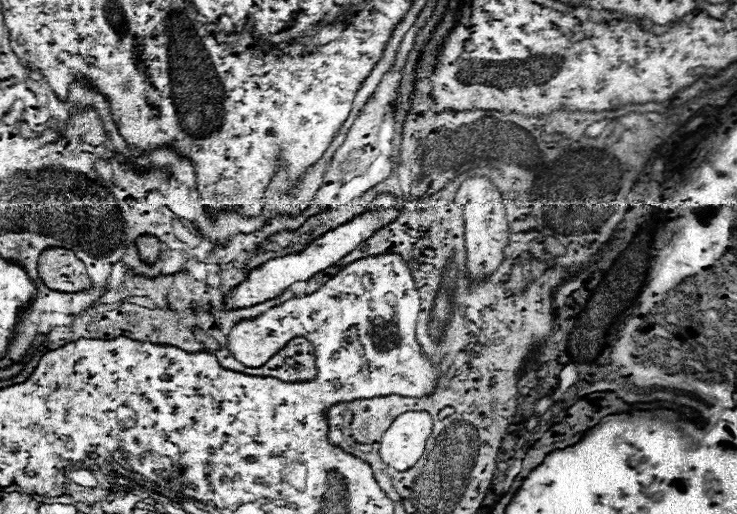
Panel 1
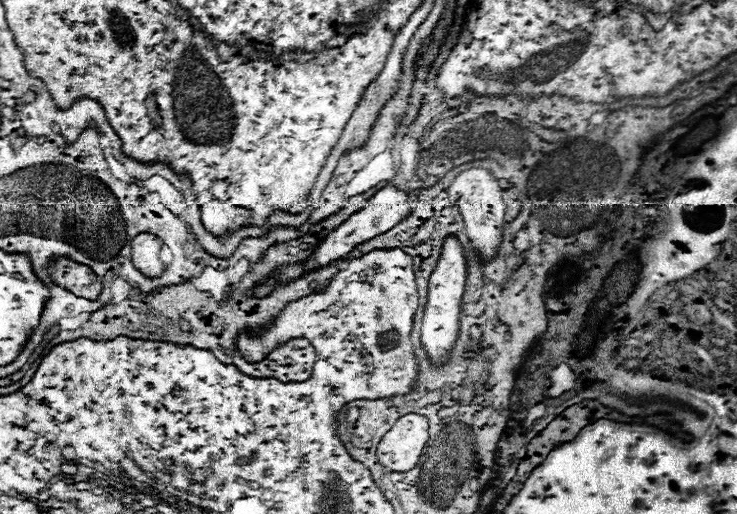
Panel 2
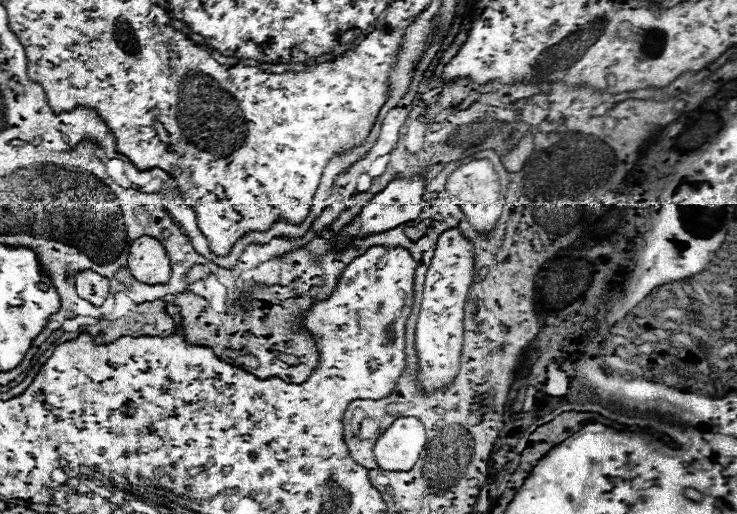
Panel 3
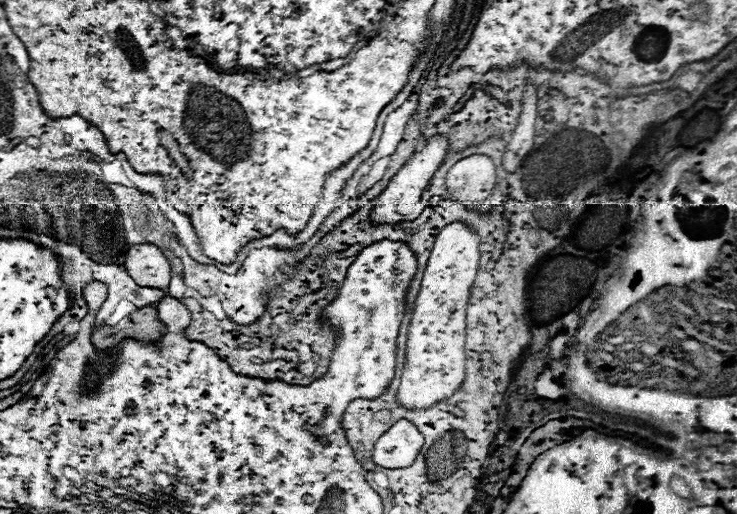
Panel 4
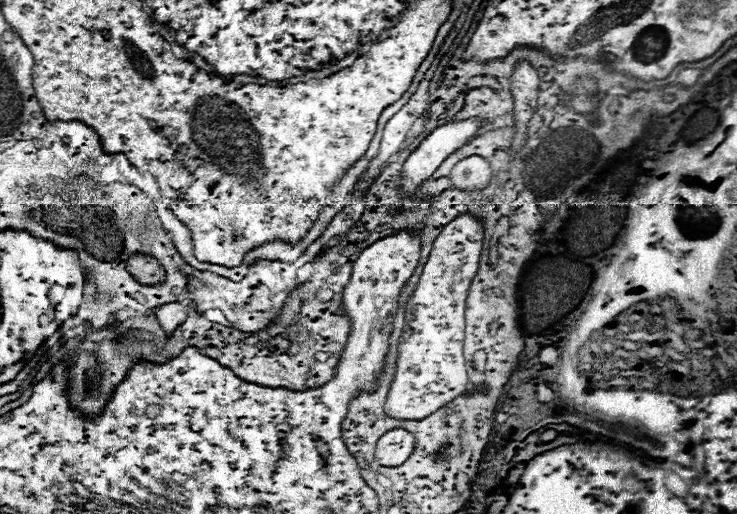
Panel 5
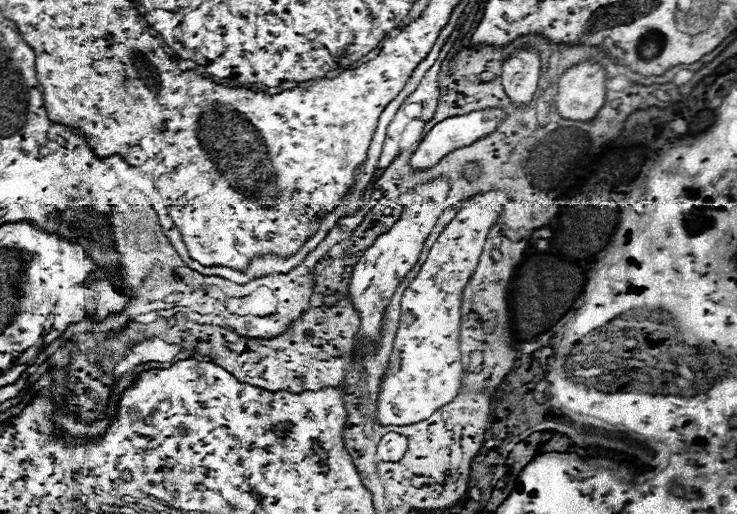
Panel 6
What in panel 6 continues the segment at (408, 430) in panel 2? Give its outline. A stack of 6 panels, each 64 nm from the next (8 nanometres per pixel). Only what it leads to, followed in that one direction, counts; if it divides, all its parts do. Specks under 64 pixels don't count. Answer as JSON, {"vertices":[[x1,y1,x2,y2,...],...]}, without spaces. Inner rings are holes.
{"vertices":[[388,432,378,442,376,448,378,462,398,462,406,454,406,450,408,450,408,438,398,432]]}

